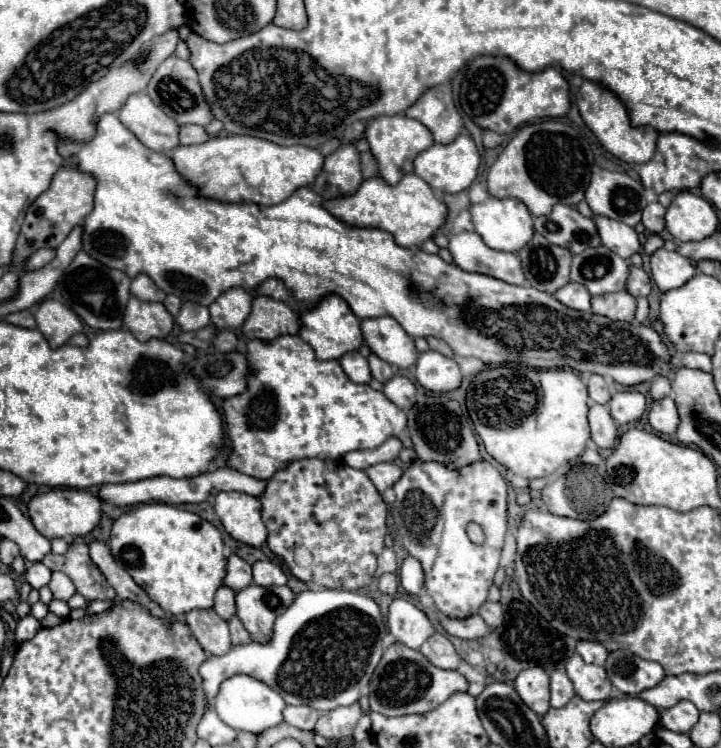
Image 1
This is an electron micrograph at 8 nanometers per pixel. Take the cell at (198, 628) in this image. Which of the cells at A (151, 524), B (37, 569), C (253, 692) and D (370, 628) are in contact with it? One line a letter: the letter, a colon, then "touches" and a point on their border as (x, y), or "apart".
A: touches (196, 608)
B: apart
C: apart
D: touches (221, 654)

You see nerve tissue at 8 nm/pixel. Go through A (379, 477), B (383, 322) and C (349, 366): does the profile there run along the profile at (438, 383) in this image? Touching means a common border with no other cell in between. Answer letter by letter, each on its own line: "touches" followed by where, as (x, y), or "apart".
A: apart
B: touches (416, 361)
C: apart

